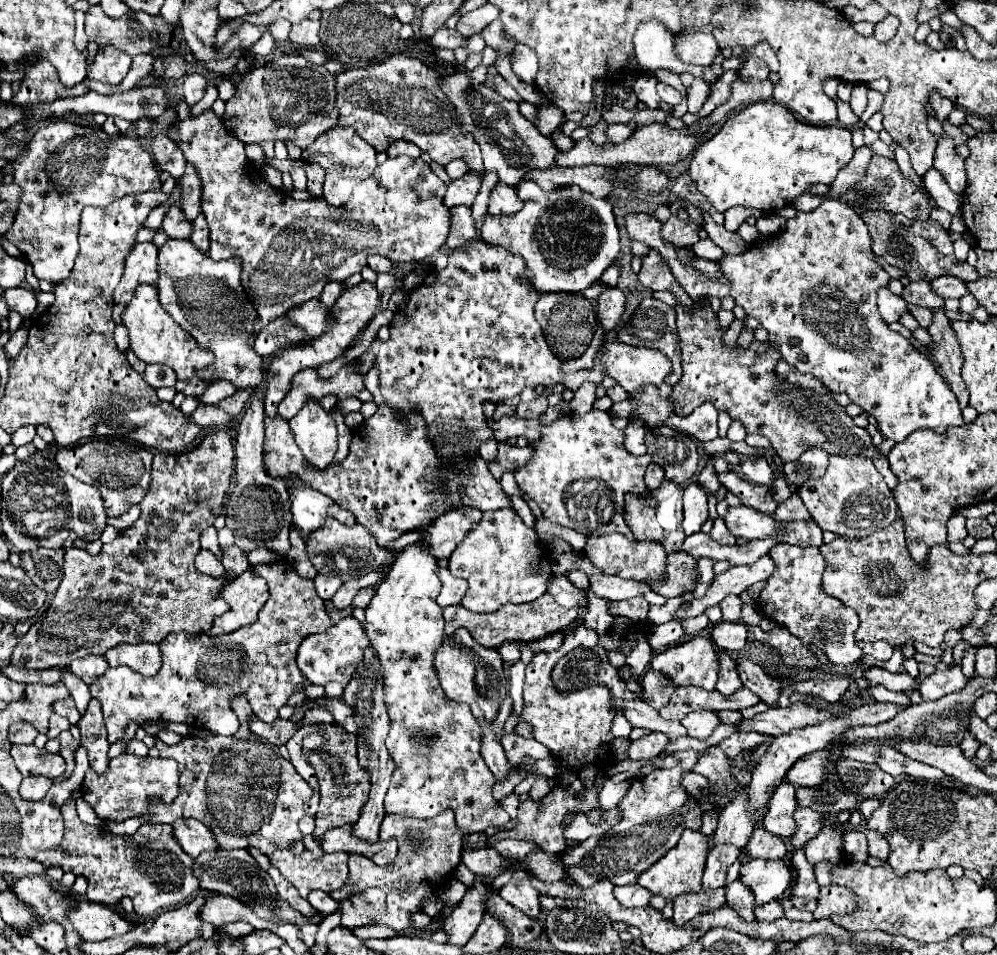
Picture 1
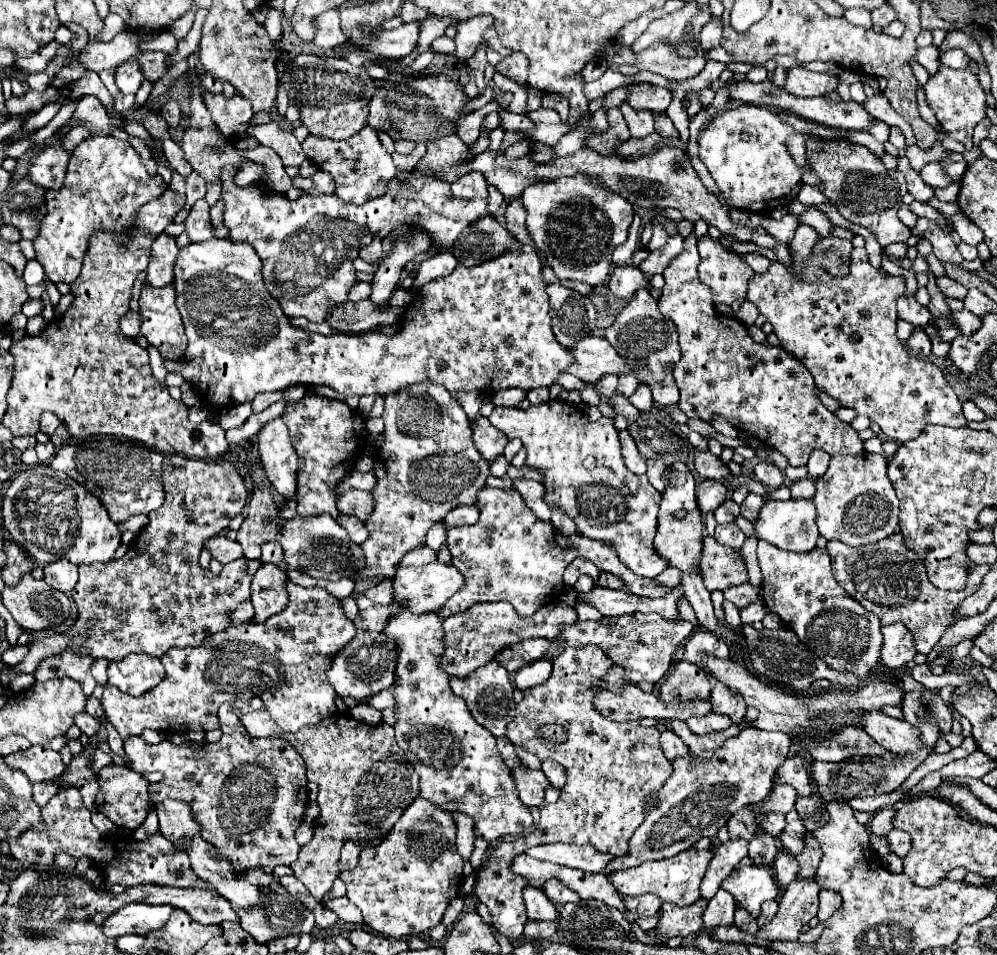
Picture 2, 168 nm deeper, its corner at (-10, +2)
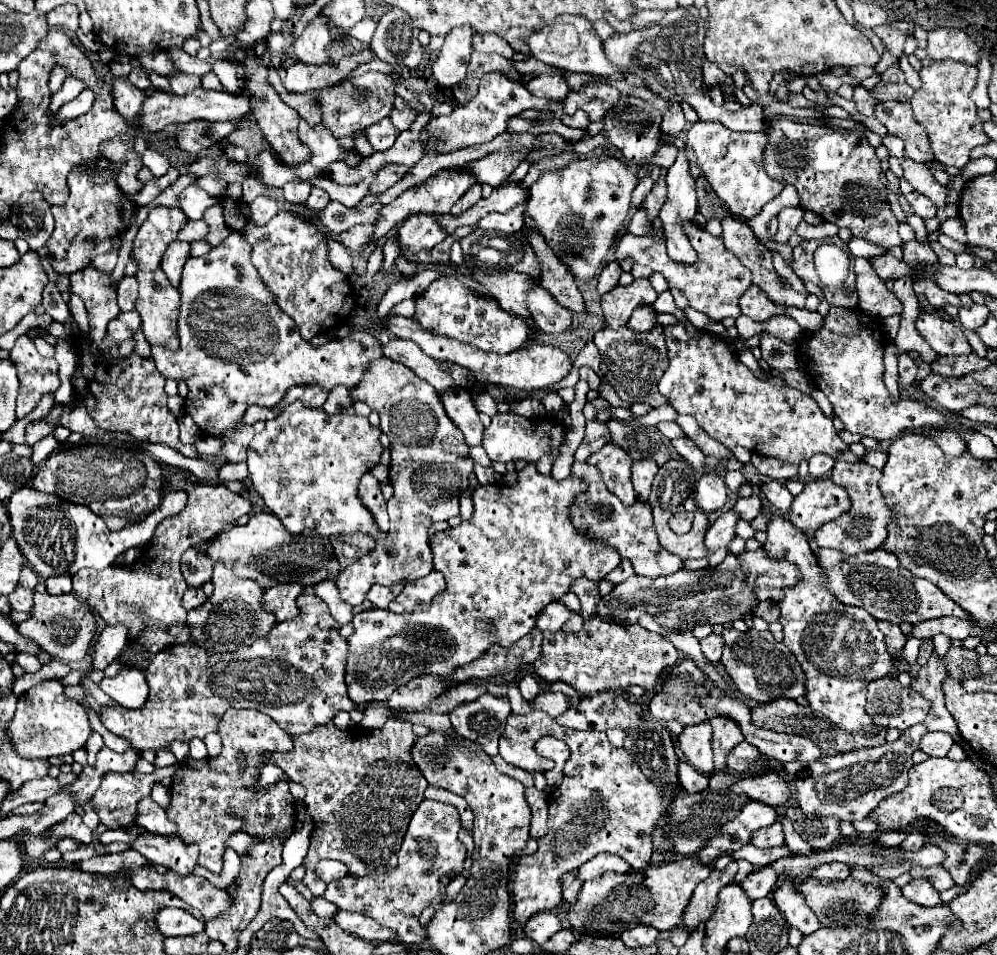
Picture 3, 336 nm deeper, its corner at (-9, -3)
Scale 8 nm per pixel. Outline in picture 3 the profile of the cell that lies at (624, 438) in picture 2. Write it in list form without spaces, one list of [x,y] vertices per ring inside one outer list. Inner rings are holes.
[[[607,443],[589,457],[589,463],[597,465],[603,473],[603,481],[625,505],[635,501],[635,489],[631,489],[631,455],[619,445]]]

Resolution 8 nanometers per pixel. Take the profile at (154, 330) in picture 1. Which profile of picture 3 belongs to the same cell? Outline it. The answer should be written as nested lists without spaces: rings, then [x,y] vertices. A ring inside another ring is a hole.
[[[155,207],[149,211],[145,223],[139,227],[139,233],[133,241],[133,257],[139,261],[139,299],[137,311],[143,319],[143,333],[149,345],[163,345],[169,351],[179,351],[177,337],[177,313],[179,313],[179,289],[171,287],[165,273],[161,271],[161,257],[171,241],[177,239],[179,229],[187,223],[187,217],[177,207]]]

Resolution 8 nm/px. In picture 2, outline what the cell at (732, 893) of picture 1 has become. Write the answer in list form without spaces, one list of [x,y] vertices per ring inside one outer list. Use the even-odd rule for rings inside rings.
[[[738,908],[734,914],[734,926],[742,932],[748,934],[756,934],[758,932],[758,924],[756,920],[752,920],[752,916],[748,916],[748,912],[744,912],[744,908]]]

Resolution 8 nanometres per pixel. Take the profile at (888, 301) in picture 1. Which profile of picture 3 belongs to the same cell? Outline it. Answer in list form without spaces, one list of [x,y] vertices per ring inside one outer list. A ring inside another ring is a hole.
[[[921,311],[915,329],[921,333],[921,337],[933,347],[937,355],[967,355],[971,353],[971,345],[963,331],[953,325],[947,319],[941,319],[935,313]]]

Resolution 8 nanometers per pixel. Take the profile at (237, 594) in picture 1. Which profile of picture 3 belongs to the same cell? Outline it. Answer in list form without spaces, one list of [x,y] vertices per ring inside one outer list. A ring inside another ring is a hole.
[[[283,583],[263,591],[263,609],[271,609],[277,621],[287,621],[299,613],[295,599],[303,593],[303,587],[297,583]]]

